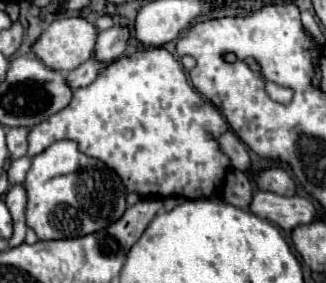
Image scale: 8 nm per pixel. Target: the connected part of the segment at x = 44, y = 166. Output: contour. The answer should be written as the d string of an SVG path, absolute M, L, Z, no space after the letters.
M61 140L45 148L31 160L31 168L23 182L27 190L27 226L35 230L41 240L59 240L59 238L77 238L103 230L107 224L119 220L125 212L125 188L101 160L89 158L79 152L73 140Z

